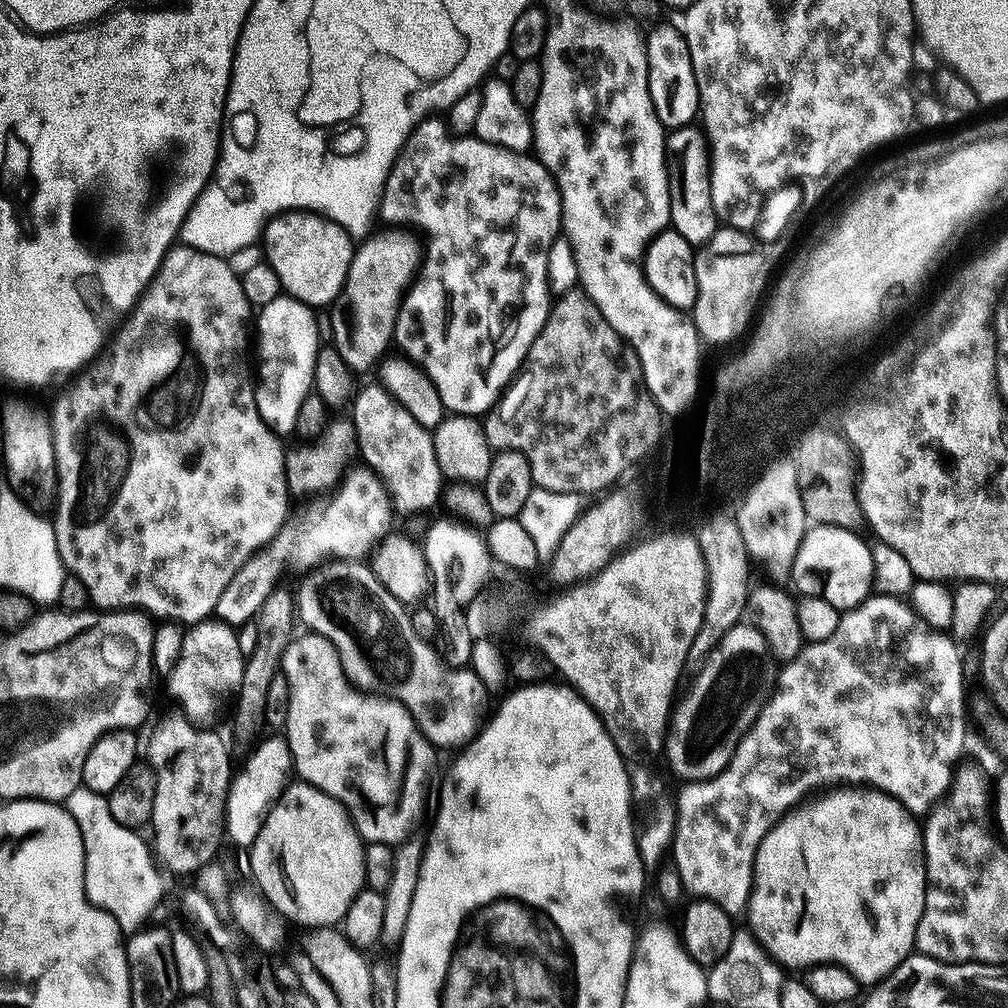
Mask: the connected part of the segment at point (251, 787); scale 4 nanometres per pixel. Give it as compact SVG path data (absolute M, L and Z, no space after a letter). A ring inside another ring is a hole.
M272 734L269 740L263 740L261 739L251 749L252 757L241 772L239 769L233 775L232 783L228 785L226 836L227 839L230 838L240 844L238 846L244 850L251 849L258 830L262 830L262 822L268 816L268 811L274 807L277 798L288 787L294 772L292 752L288 748L287 739L283 735Z

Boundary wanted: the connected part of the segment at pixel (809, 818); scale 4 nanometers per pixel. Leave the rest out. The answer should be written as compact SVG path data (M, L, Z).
M836 786L833 788L836 788L833 792L828 792L825 796L818 797L817 800L809 799L793 808L791 812L786 812L784 817L769 828L762 838L752 867L752 892L748 895L746 909L749 924L747 927L755 936L756 941L764 947L764 951L785 969L807 970L818 964L836 964L856 977L861 985L875 986L909 956L916 942L918 922L922 918L924 909L924 892L928 889L928 875L924 869L924 837L917 817L907 812L888 793L871 786Z

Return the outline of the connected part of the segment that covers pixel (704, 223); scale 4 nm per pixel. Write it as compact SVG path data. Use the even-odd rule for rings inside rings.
M696 126L673 128L667 133L664 155L668 165L671 231L682 234L682 238L686 238L686 242L693 246L705 244L718 227L718 217L712 205L708 137Z

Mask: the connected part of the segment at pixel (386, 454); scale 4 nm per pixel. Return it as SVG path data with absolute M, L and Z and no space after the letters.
M379 383L362 387L351 401L350 419L356 431L359 455L384 482L395 511L420 512L437 506L442 495L442 477L438 458L434 458L432 432L423 428Z

